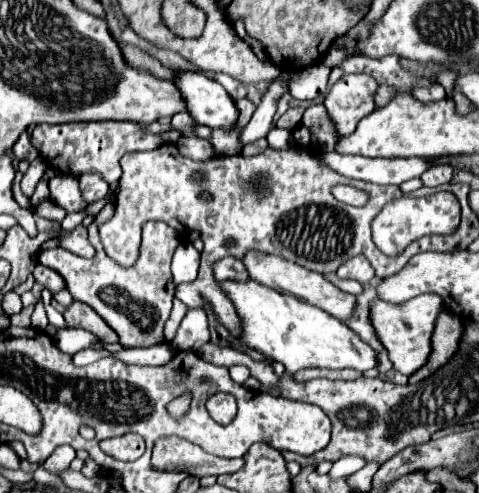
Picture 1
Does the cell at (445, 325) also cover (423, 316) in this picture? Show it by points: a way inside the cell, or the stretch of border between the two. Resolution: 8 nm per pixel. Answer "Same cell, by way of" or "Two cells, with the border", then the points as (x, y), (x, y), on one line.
Two cells, with the border (409, 377), (428, 361), (429, 353), (432, 351), (431, 337), (434, 333), (435, 323), (437, 317), (440, 315), (440, 312), (443, 309)

